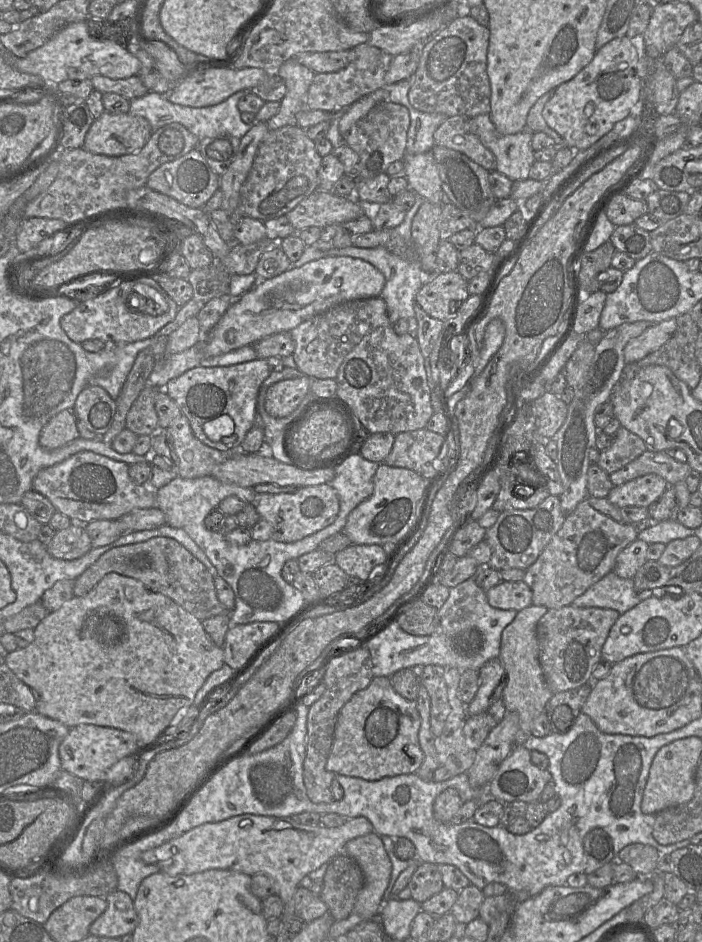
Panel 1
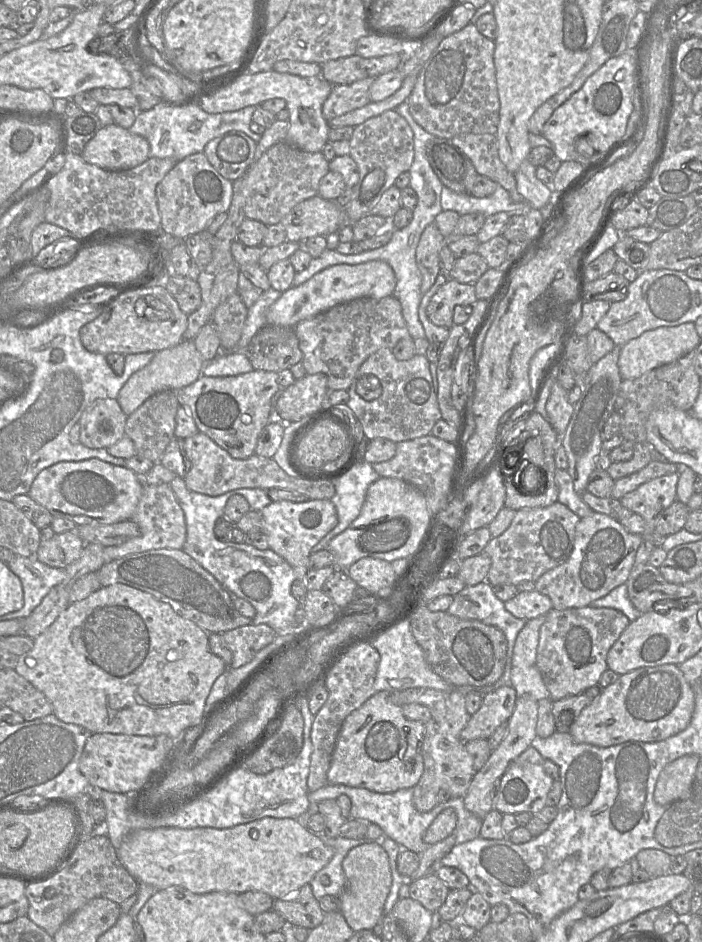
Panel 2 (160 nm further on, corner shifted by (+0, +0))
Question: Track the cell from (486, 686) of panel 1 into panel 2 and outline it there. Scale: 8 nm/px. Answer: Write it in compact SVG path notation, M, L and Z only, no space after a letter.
M511 685L501 686L486 694L480 709L471 715L461 732L462 741L467 743L475 739L488 740L501 724L509 720L517 699L517 693Z

